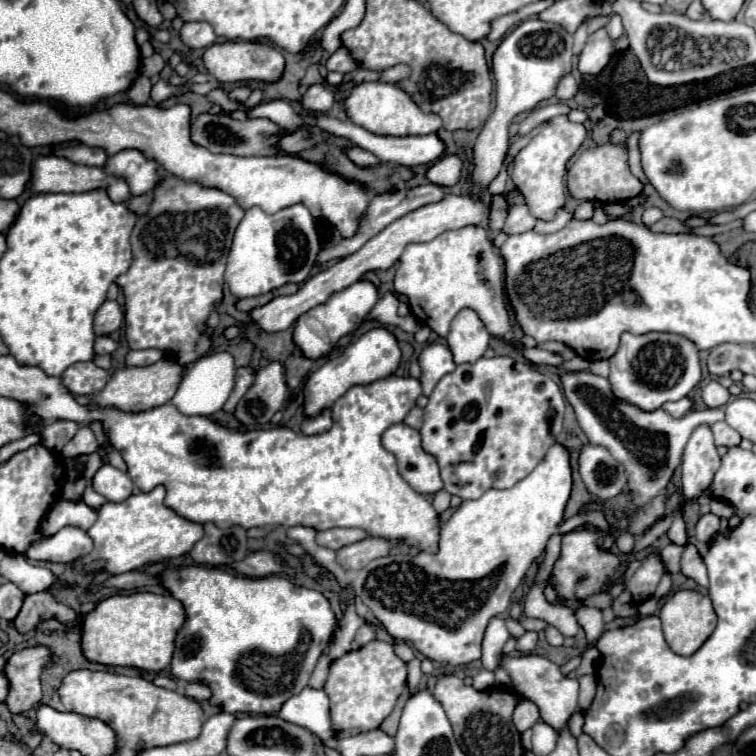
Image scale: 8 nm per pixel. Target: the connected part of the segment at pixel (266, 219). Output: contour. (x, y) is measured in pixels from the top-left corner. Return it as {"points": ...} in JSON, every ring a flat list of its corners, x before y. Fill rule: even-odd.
{"points":[[304,204,282,208,276,214,266,214,254,206,246,210,242,222,236,228,224,280,236,298,260,296,288,282,300,284,310,276,320,246,322,242,314,216]]}

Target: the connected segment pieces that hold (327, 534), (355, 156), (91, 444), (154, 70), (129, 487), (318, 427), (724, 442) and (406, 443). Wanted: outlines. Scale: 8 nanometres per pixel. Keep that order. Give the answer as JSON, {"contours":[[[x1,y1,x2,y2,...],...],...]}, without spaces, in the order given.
{"contours":[[[330,528,316,534,316,542,330,550,338,550,342,546,354,544,364,538,366,538,366,530,360,530,360,528]],[[350,146,346,150,346,154,350,156,350,160,358,166,376,166,378,164,378,158,372,154,372,152,366,152,364,148,358,148,358,146]],[[82,426,76,436,64,446,62,454,64,456,82,456,82,454,92,454,98,450,98,442,94,432,88,426]],[[154,54,154,56,142,60,142,70,140,70,140,72,150,78,150,76,154,76,154,74,160,74,164,66,166,66,166,62,162,60,162,56,160,56,160,54]],[[104,464,94,474,92,484,94,484,94,490,102,494,108,502,122,502,134,492,134,482,130,480,130,476,110,464]],[[326,408,326,410,322,410,318,416,314,416,314,418,306,416,306,418,302,420,302,424,300,424,300,430,310,436,310,434,322,434,322,432,326,432,330,426,332,426,332,416,330,416,330,410]],[[716,422,714,434,716,434,716,446,738,446,742,440,742,436,726,422]],[[394,424,384,432,382,446,396,456,400,476,418,494,434,496,444,488,438,462,422,448,418,430,406,424]]]}

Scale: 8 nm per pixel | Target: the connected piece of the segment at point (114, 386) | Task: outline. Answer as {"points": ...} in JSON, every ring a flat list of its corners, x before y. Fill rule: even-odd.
{"points":[[162,358,160,362,148,366,148,368,122,368,122,370,116,370,112,374,112,378,108,380,108,384,92,394,92,400,96,402,96,406,100,408,118,408,122,412,144,412,144,410,152,410,156,406,162,406,166,402,172,400,178,384,182,380,182,366,172,362,172,360,166,360]]}

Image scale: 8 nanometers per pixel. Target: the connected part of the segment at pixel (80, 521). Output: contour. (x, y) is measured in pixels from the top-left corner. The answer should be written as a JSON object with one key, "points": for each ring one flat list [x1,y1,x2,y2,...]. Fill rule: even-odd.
{"points":[[57,500,50,506,50,512,46,512,42,522,42,534,52,536,64,526,78,526,82,530,88,530,98,517,98,511,90,508,82,500]]}

